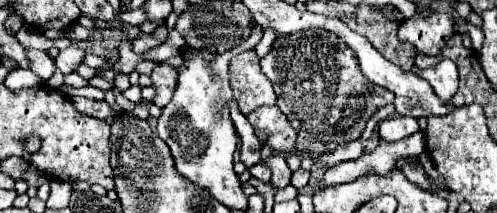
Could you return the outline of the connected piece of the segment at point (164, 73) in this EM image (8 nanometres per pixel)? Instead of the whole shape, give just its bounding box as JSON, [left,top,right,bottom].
[150,64,178,108]

